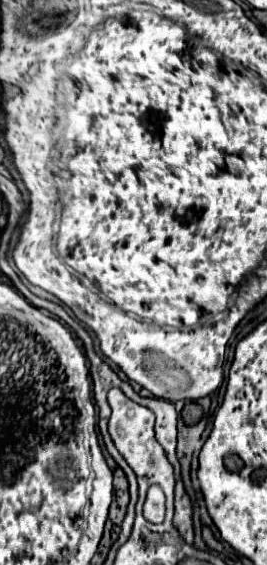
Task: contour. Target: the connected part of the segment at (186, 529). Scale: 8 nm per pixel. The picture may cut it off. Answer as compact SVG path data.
M182 479L176 481L176 513L174 513L174 525L180 531L180 535L192 543L194 541L194 525L192 525L192 501L188 493L184 491Z

